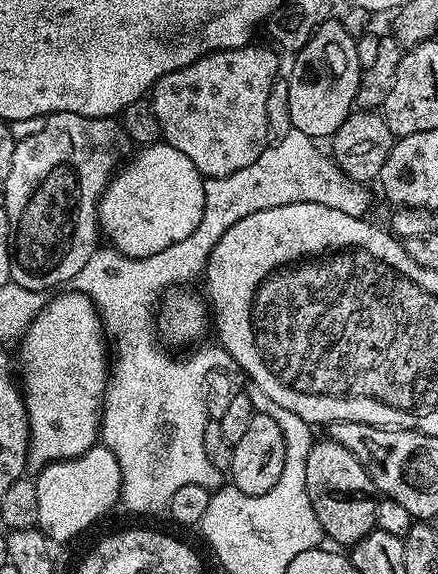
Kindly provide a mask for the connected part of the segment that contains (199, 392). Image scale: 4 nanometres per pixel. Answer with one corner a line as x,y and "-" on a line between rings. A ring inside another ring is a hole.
292,128
283,138
268,144
249,168
241,168
241,172
233,172
229,176
206,179
205,212
201,216
201,224
197,224
185,240
177,240
177,244
169,244
169,248
144,258
130,258
114,248
97,248
93,256
89,256
85,268
77,272
74,289
89,298
99,311
106,337
113,343
113,373
108,377
107,390
103,393
101,442
117,458
123,477
119,496
125,509
135,514
155,514
158,510
160,513
169,504
173,492
178,492
184,484
201,484
201,488
214,492
225,482
224,471
213,468
213,464
209,464
209,456
205,456
205,428
209,421
205,408
205,376
224,365
225,354
219,348
199,350
183,359
171,359
163,354
157,333
157,307
163,295
186,283
183,281
193,274
198,275
206,267
217,240
221,240
237,220
245,220
245,216
253,212
285,204
316,202
358,218
368,213
371,194
367,190
370,189
362,182
352,182
350,178
343,177
342,170
334,161
315,146
318,145
314,139

